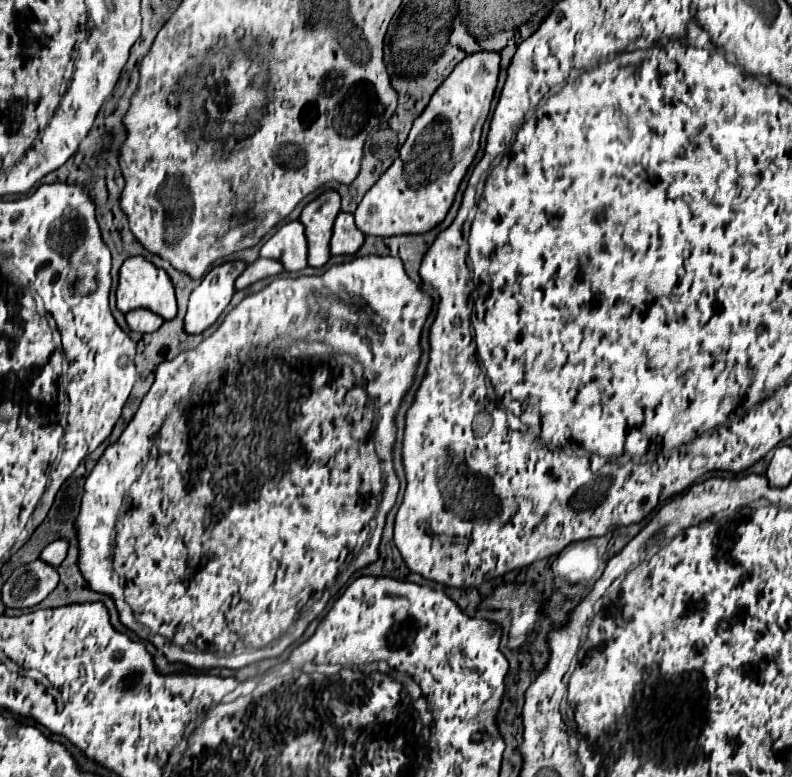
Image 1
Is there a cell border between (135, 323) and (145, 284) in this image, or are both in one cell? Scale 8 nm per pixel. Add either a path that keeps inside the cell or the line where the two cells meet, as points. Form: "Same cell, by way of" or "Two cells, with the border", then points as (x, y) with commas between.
Two cells, with the border (126, 314), (134, 310), (144, 309), (156, 313), (157, 315), (159, 315), (160, 318), (163, 318), (164, 321)

